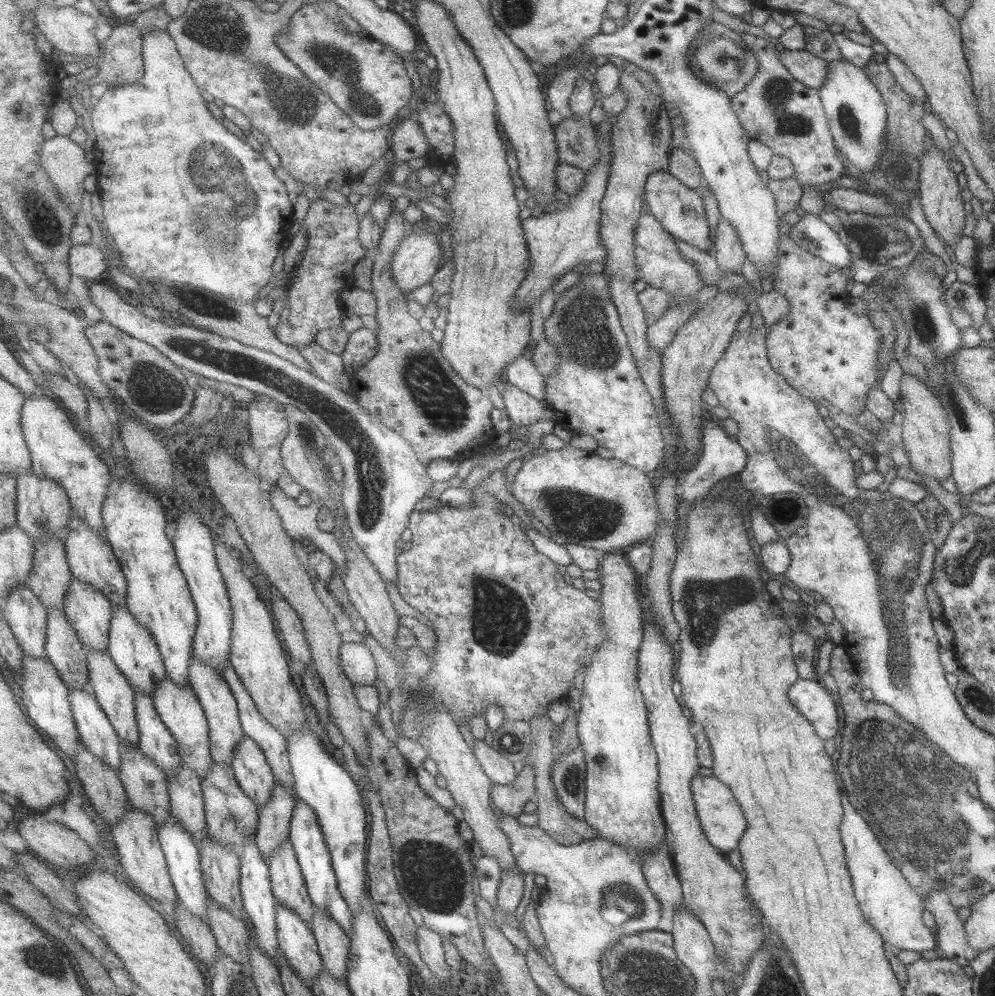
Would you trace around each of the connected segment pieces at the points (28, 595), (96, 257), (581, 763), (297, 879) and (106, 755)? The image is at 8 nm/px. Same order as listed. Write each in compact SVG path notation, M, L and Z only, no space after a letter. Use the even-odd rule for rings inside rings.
M28 582L20 584L6 600L3 612L24 652L33 658L48 658L46 642L50 614Z
M93 243L74 245L70 256L72 274L87 279L89 283L107 275L109 264L105 260L105 254Z
M579 744L579 749L573 753L564 754L552 768L552 781L558 794L558 799L562 802L564 809L576 818L586 818L587 787L586 787L586 758L583 745Z
M290 838L282 844L280 850L269 861L272 874L272 889L277 903L295 912L312 927L316 915L316 906L310 892Z
M89 685L86 688L71 688L70 699L83 745L102 760L105 766L121 773L122 741L94 691Z

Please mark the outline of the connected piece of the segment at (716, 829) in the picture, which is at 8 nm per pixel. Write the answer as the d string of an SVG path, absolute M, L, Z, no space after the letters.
M699 774L691 777L689 788L699 824L707 842L724 854L736 850L741 833L747 826L731 790L715 777Z

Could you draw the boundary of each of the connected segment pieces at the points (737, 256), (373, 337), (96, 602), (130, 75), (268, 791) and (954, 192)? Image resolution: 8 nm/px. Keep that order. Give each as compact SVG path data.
M722 218L715 229L714 249L711 256L719 270L724 273L739 273L744 261L744 252L733 227Z
M365 327L350 334L347 348L343 351L344 369L351 379L374 356L378 347L378 335Z
M74 578L65 597L65 612L86 649L110 648L113 604L99 588Z
M127 22L125 25L115 28L111 38L103 47L100 61L100 72L91 78L91 84L106 82L112 87L123 87L127 84L135 84L146 75L144 62L144 34L139 27Z
M248 734L235 751L232 767L247 796L263 808L272 799L276 777L261 746Z
M933 141L926 152L920 157L918 196L925 220L931 225L939 240L943 240L947 246L953 247L962 237L961 230L965 226L967 213L963 210L963 201L959 195L960 188L955 180L954 172L947 166L943 158L943 152L934 145Z

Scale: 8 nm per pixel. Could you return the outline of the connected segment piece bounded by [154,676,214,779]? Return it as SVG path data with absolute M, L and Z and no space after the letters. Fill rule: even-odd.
M168 676L163 682L158 682L154 694L154 703L159 711L163 722L171 731L171 734L179 743L179 751L182 756L182 762L186 762L203 779L210 774L214 766L214 757L212 756L210 740L210 724L194 688L188 682L186 686L175 684Z

